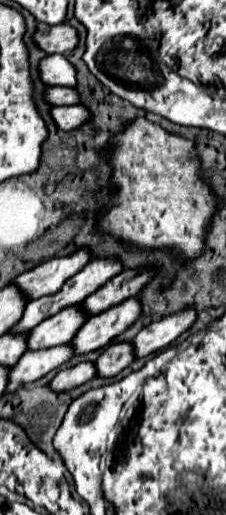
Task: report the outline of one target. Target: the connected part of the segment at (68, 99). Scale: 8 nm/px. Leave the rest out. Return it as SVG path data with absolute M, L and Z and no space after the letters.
M48 87L44 91L44 101L50 105L76 105L78 103L78 93L72 87Z

